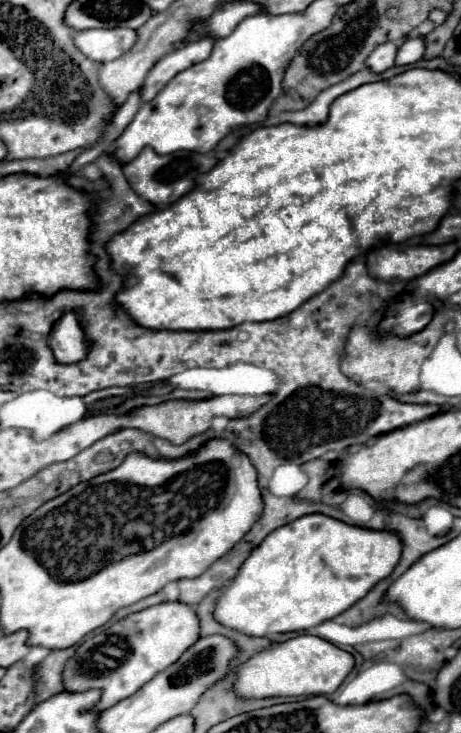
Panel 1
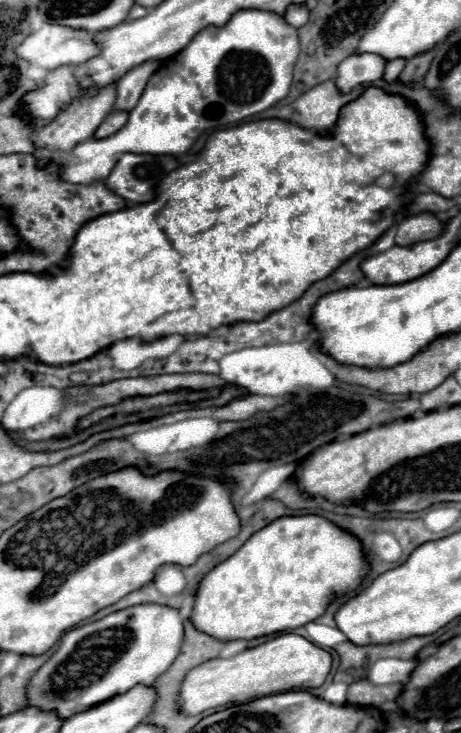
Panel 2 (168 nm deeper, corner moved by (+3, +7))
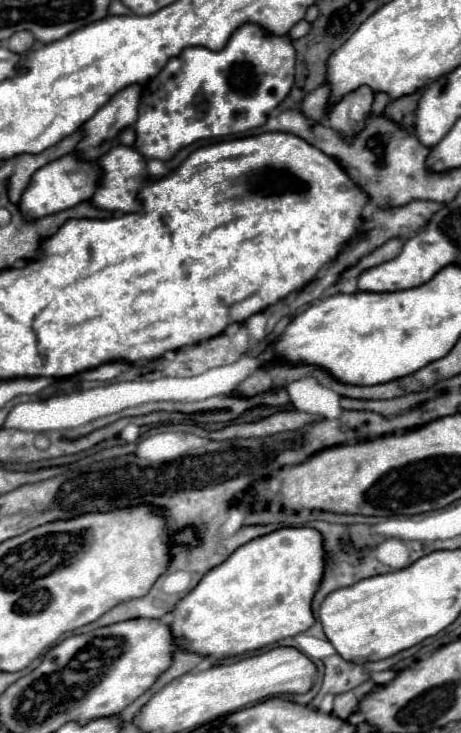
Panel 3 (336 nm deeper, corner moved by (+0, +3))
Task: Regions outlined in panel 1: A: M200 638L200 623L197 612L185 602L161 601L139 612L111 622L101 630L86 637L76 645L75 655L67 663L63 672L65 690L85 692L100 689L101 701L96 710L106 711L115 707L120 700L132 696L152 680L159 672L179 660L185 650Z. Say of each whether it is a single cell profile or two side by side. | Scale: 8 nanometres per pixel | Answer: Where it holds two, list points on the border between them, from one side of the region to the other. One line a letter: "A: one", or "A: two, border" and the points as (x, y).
A: one

